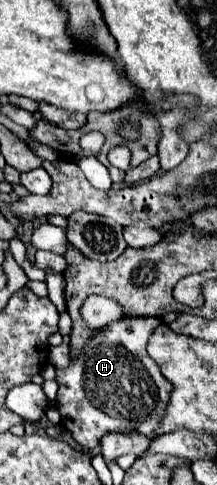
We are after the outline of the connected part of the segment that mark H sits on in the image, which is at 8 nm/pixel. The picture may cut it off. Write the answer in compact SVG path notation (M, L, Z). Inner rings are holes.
M124 318L116 320L108 326L108 332L94 336L80 358L70 364L66 370L56 370L58 380L58 396L56 396L56 408L62 416L62 428L86 450L94 450L100 444L100 438L108 432L122 432L122 434L144 434L148 440L156 438L156 428L160 426L166 406L170 400L170 394L174 390L172 382L164 378L156 362L148 356L148 340L154 334L154 330L162 324L160 318Z

